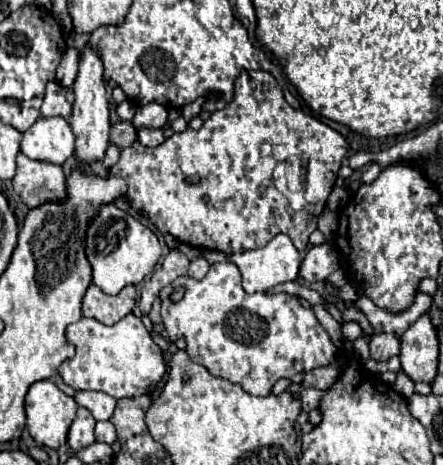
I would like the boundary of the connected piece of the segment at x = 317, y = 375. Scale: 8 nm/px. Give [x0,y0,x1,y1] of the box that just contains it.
[302,366,338,390]

